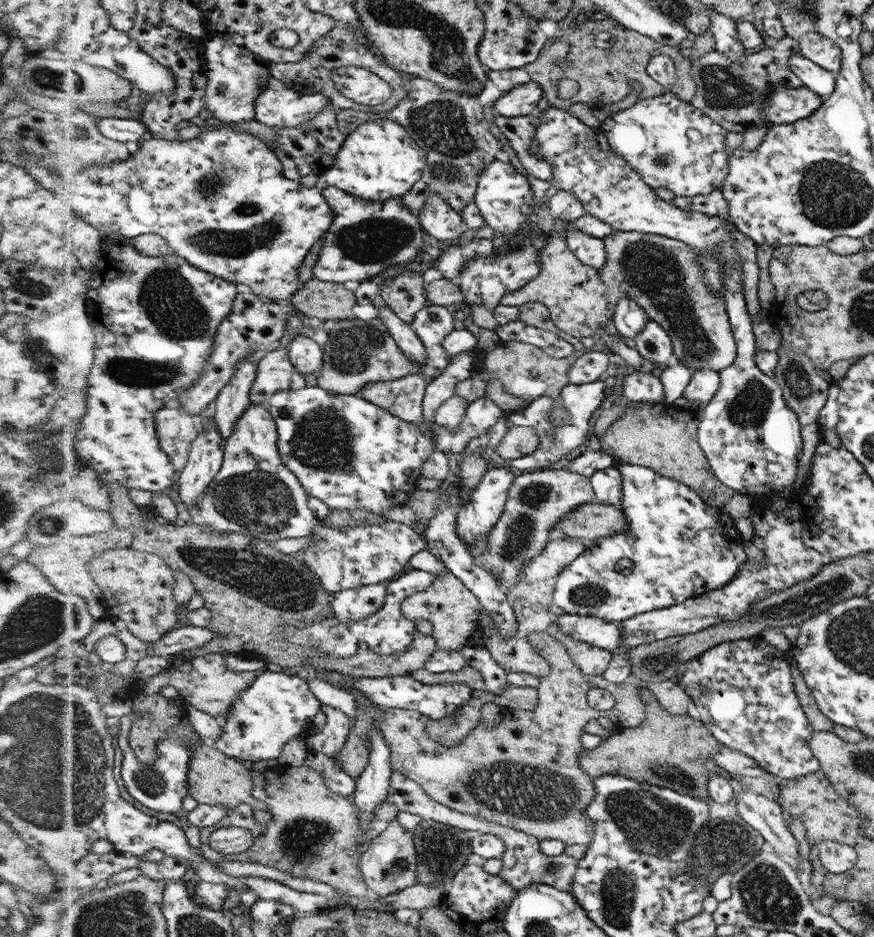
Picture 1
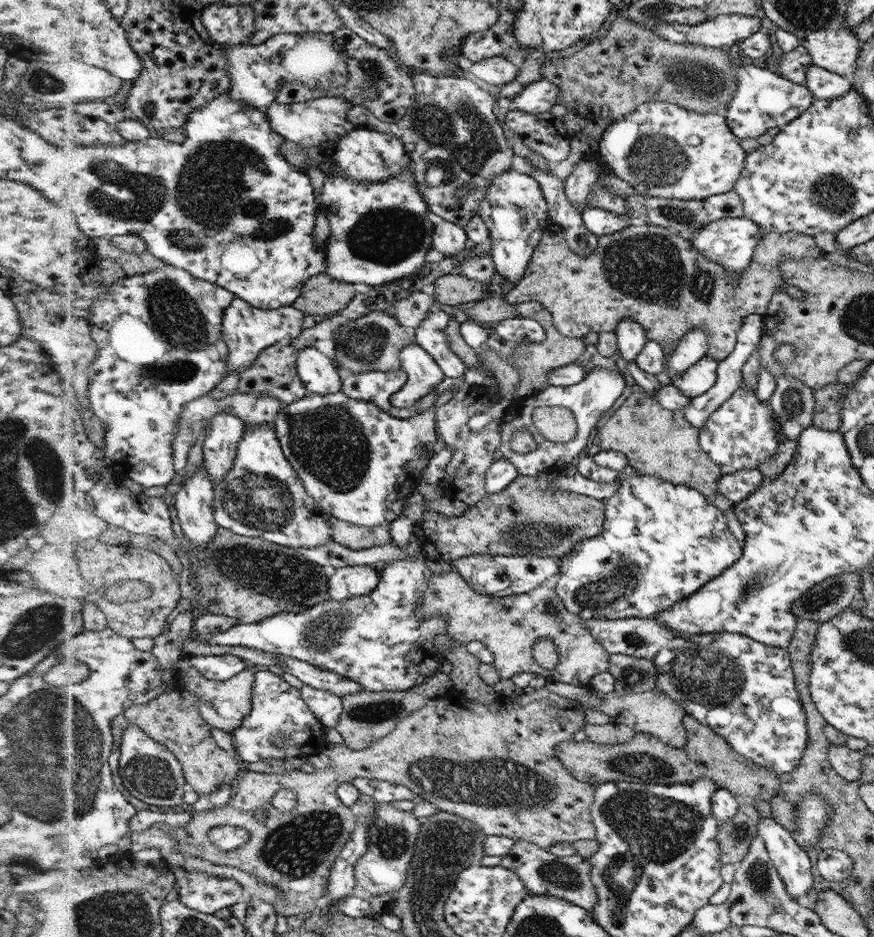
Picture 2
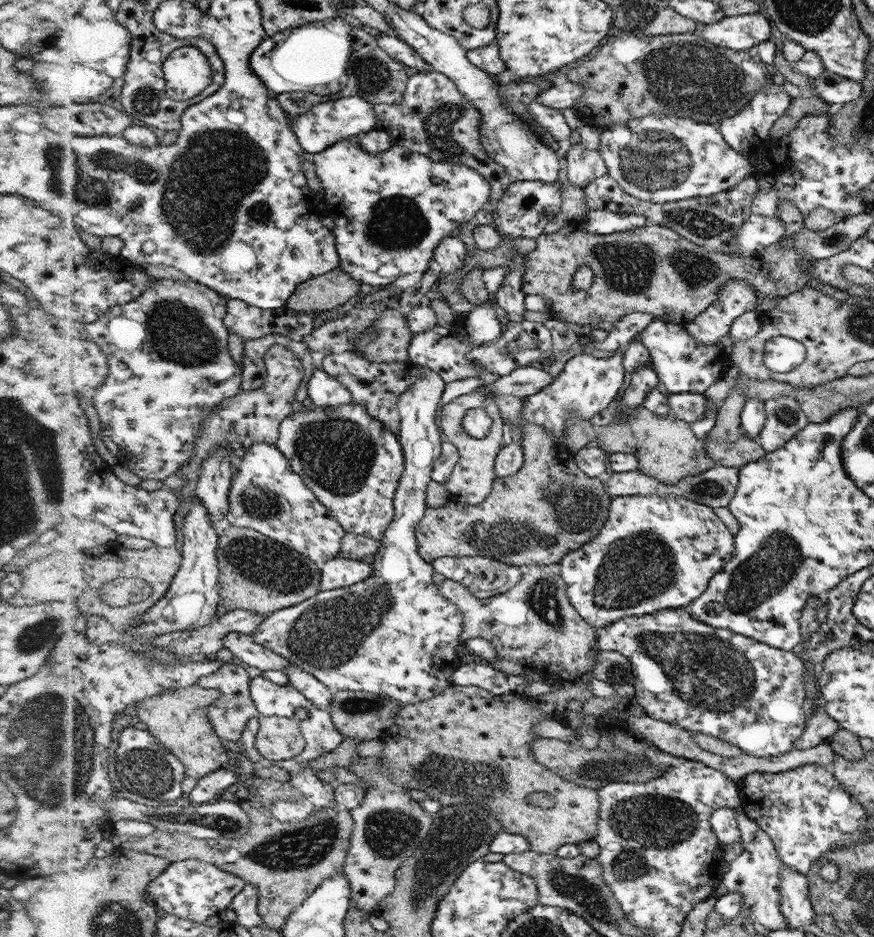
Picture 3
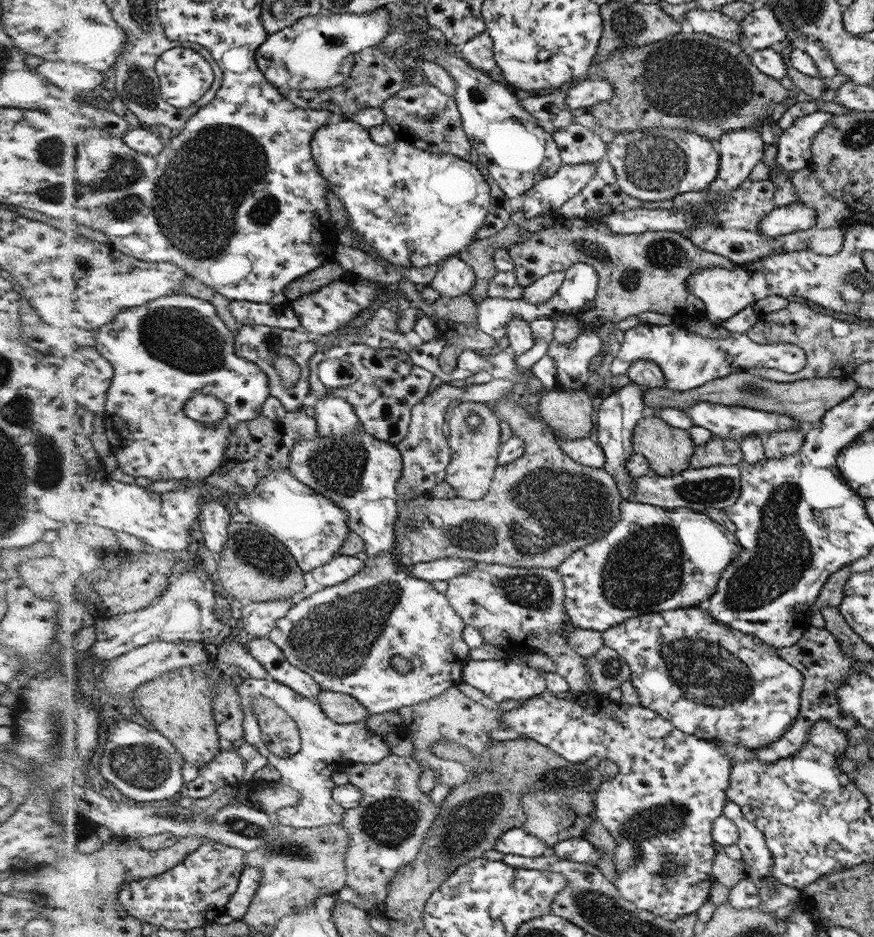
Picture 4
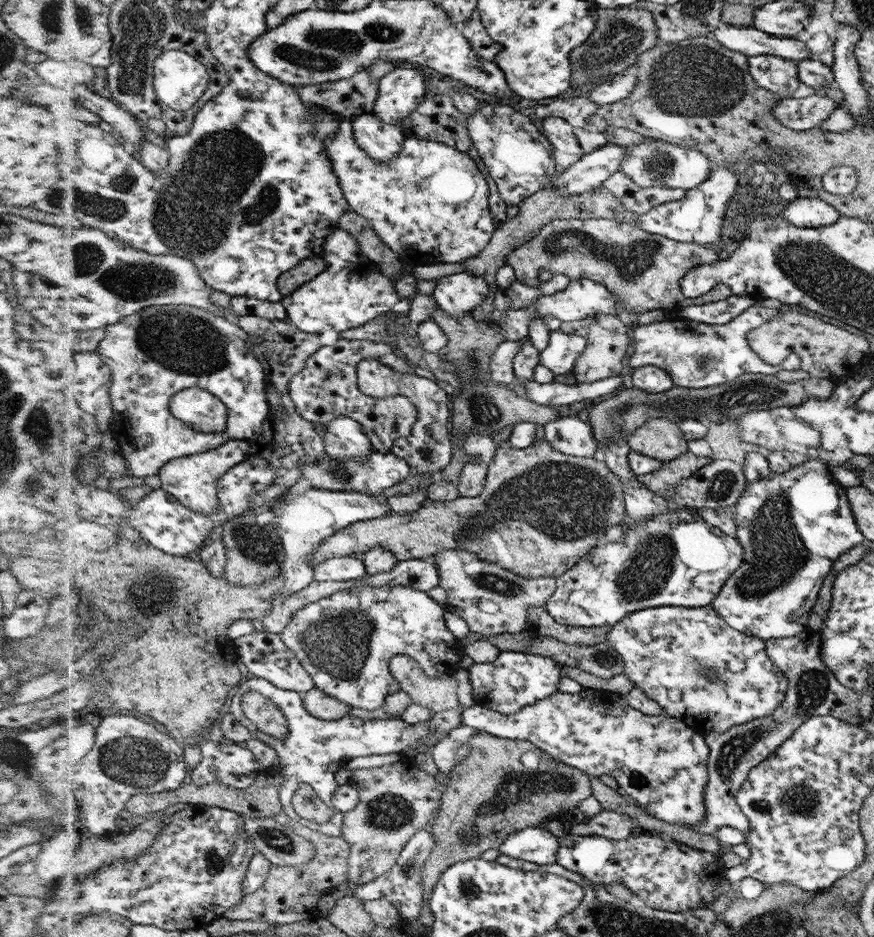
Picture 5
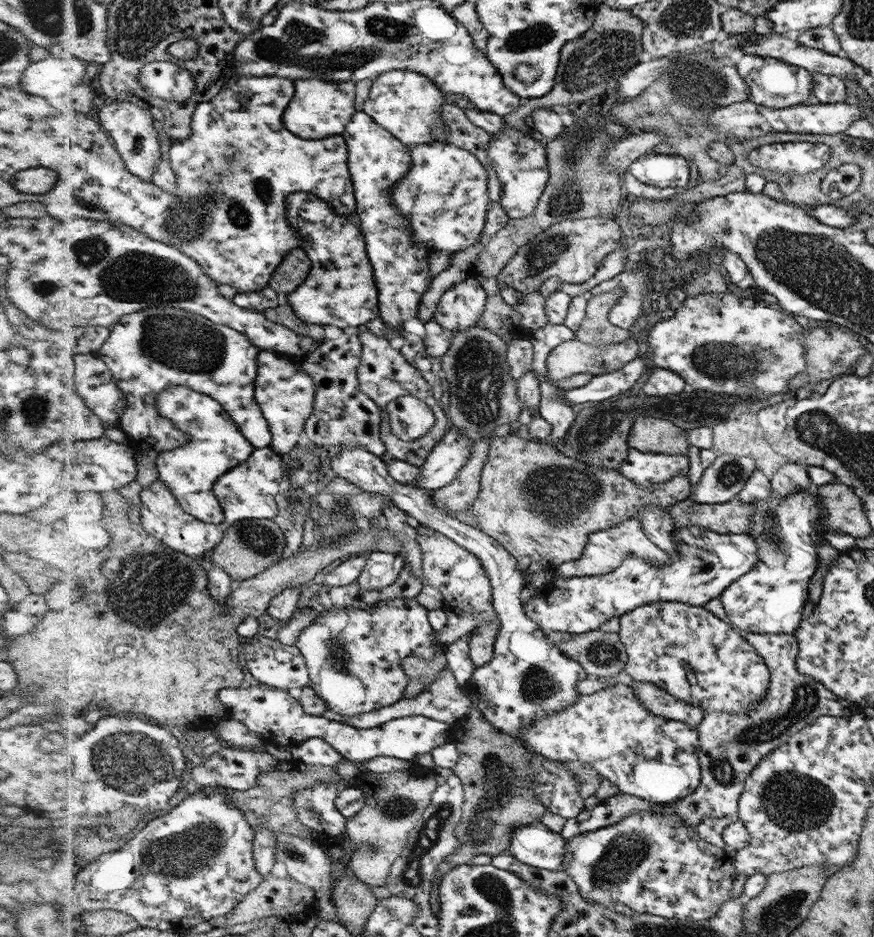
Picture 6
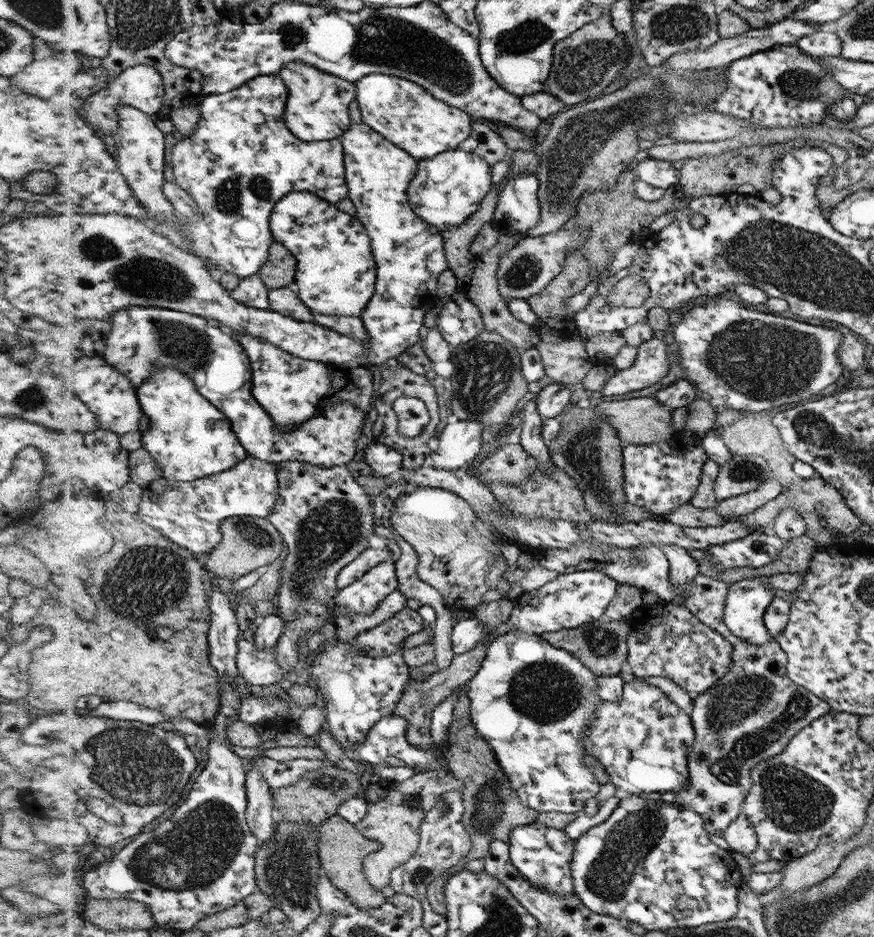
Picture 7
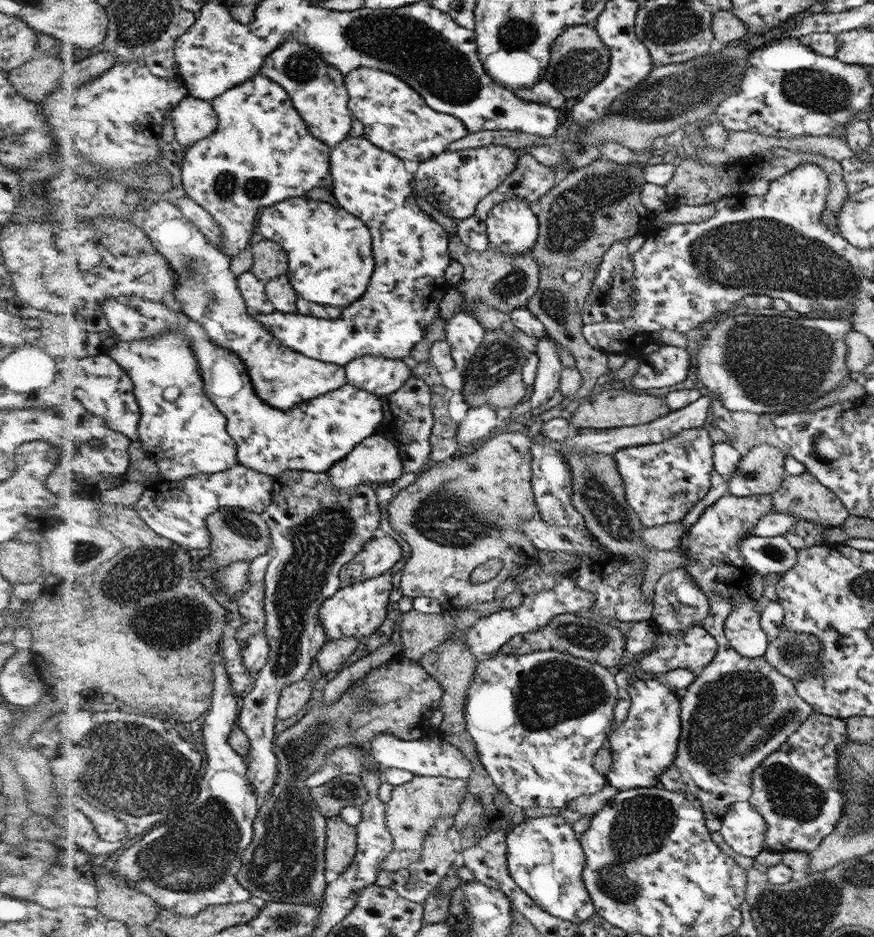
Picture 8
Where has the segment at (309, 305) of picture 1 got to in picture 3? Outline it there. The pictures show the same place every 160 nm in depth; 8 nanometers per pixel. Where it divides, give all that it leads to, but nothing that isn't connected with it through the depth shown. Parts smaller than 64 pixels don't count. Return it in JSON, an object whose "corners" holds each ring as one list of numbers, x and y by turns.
{"corners":[[341,268,299,286,288,306,311,314,336,308,359,294,361,283]]}

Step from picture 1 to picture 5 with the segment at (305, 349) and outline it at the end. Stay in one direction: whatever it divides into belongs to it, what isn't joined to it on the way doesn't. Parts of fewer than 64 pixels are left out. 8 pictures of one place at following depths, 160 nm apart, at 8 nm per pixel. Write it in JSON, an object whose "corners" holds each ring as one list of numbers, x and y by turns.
{"corners":[[336,417,330,421,322,431,322,438,327,455,335,460,365,460,373,451,361,424,348,417]]}

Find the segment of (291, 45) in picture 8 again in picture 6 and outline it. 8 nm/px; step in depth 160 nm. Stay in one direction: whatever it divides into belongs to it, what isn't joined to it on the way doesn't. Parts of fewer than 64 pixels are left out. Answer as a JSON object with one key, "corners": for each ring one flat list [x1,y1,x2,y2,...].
{"corners":[[298,79,295,81,297,95,287,108,287,128,305,140,321,140,341,135,356,113,354,107,355,83,352,81,325,81,320,79]]}

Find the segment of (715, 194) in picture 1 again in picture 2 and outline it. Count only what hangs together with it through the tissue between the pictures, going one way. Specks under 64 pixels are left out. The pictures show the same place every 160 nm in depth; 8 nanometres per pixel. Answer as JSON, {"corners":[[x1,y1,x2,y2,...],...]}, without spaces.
{"corners":[[734,191,708,196,703,200,679,200,659,197,644,198,644,196,638,196,638,194,630,194,627,197,627,202,628,209,632,210,634,220,639,221,639,223,658,225,674,230,686,238,690,237,691,232,700,230,705,224,710,224,720,219,742,217,744,215,742,198]]}

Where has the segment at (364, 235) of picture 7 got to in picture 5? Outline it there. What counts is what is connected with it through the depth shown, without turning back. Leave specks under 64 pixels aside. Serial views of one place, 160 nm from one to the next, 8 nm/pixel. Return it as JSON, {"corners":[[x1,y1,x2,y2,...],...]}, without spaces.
{"corners":[[337,228,328,236,321,257,328,262,327,270,282,300,287,305,290,320,304,332,320,335,326,330,341,333,362,327,372,319,388,314,401,300,393,280,381,274,379,266,360,251,356,238,348,231]]}

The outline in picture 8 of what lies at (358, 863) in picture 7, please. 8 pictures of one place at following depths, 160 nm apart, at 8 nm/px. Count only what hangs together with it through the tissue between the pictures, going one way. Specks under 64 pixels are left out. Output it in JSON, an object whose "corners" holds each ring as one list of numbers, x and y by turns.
{"corners":[[339,815,327,817,326,869,339,876,353,862,356,849,356,827,346,824]]}

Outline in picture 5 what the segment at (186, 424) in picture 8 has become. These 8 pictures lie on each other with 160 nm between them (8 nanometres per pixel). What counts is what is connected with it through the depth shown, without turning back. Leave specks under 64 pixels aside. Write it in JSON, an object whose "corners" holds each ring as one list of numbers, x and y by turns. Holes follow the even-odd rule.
{"corners":[[200,387,186,389,171,400,171,407,172,413,195,431,218,434,228,430,229,409,213,392],[247,439,231,440,224,446,215,448,207,453,200,453,182,458,176,458,163,466,159,476,163,481,164,490,177,496,188,508,202,514,214,514,219,511,221,500,219,497,219,480,232,470,238,463,250,458,251,442]]}

